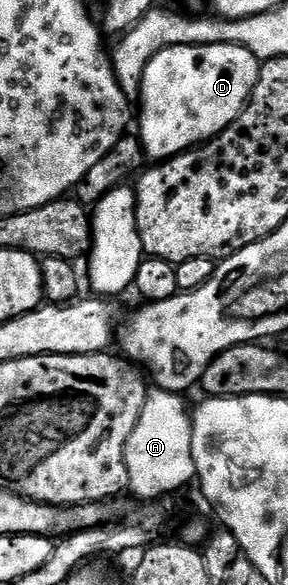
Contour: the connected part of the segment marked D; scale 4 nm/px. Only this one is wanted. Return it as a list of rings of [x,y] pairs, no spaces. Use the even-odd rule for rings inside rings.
[[[231,43],[169,47],[142,74],[142,150],[150,161],[165,161],[216,138],[246,108],[258,83],[260,61]]]

